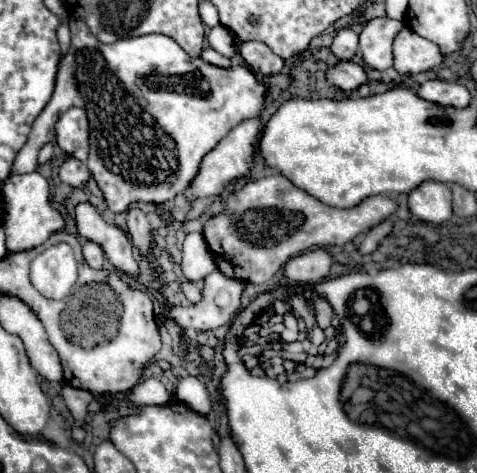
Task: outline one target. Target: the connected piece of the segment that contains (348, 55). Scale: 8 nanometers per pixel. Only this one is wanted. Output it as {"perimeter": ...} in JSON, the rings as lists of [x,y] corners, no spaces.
{"perimeter":[[[350,28],[340,30],[332,42],[332,52],[338,60],[352,60],[360,52],[358,50],[358,34],[354,34]]]}

